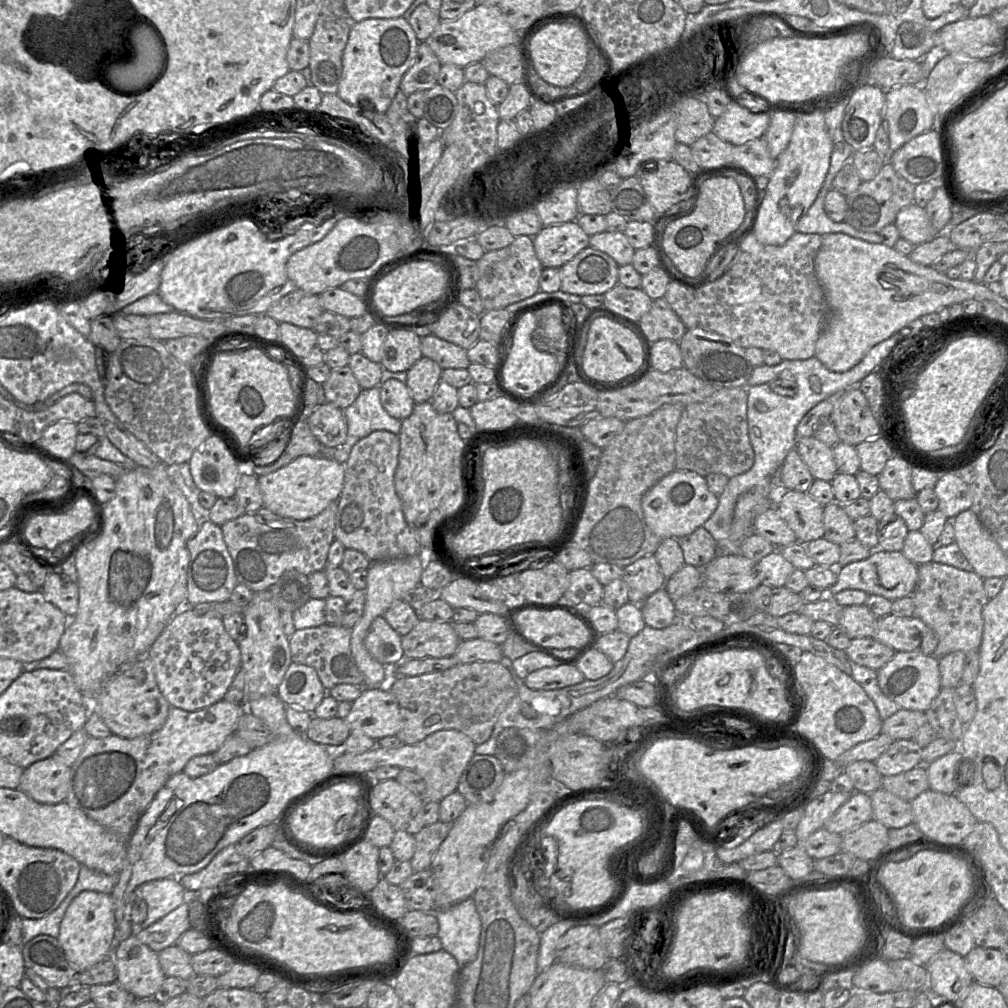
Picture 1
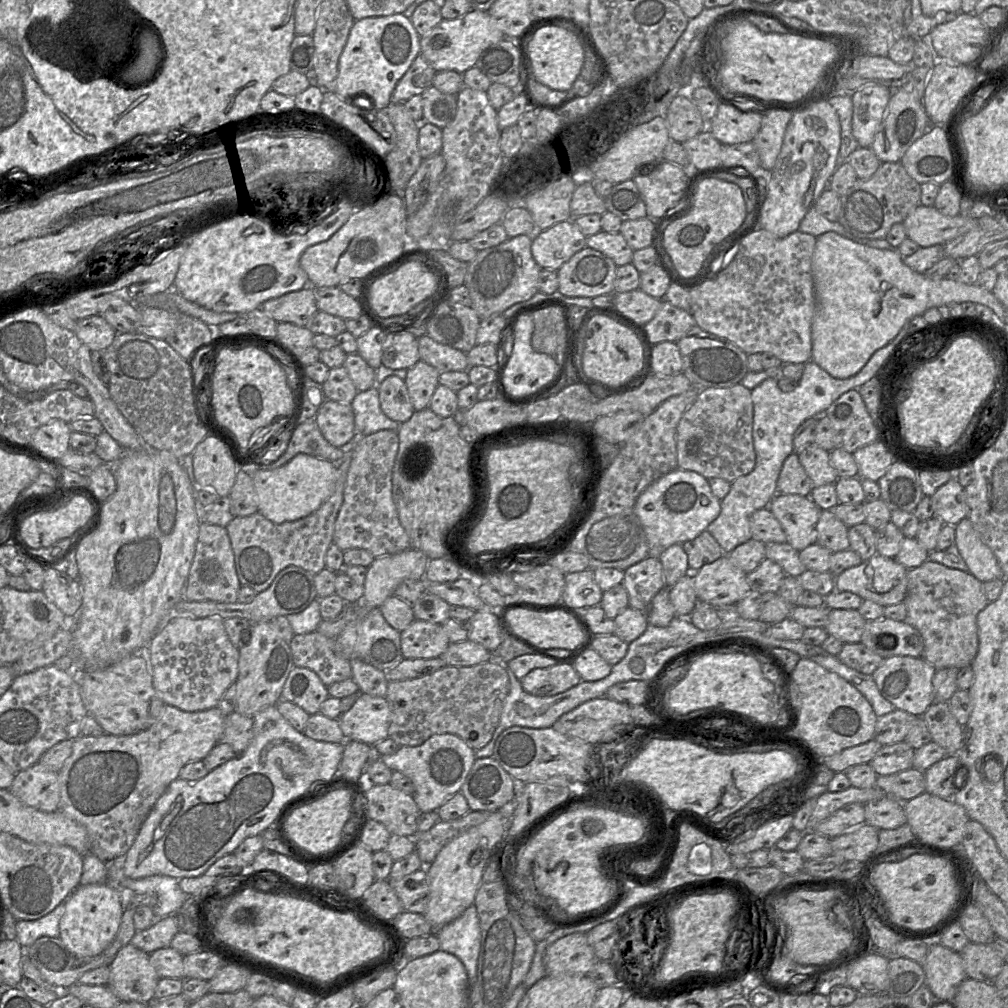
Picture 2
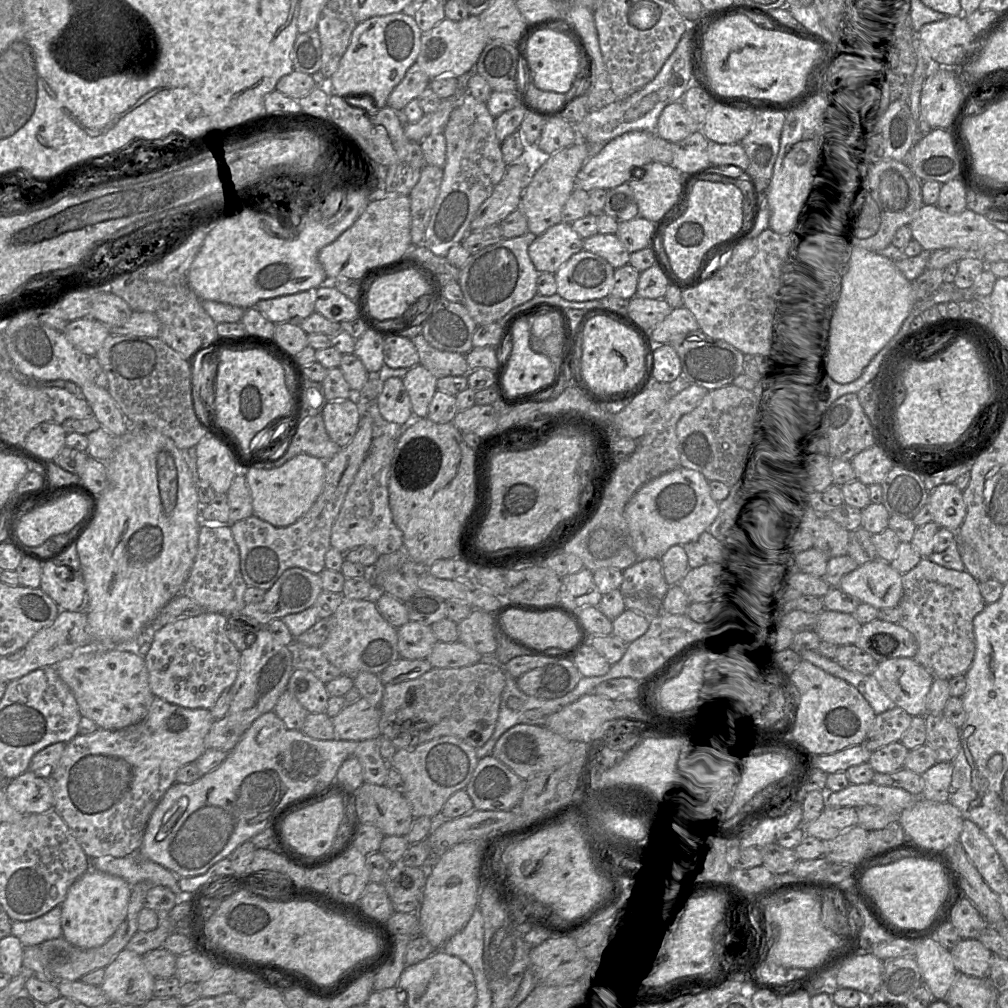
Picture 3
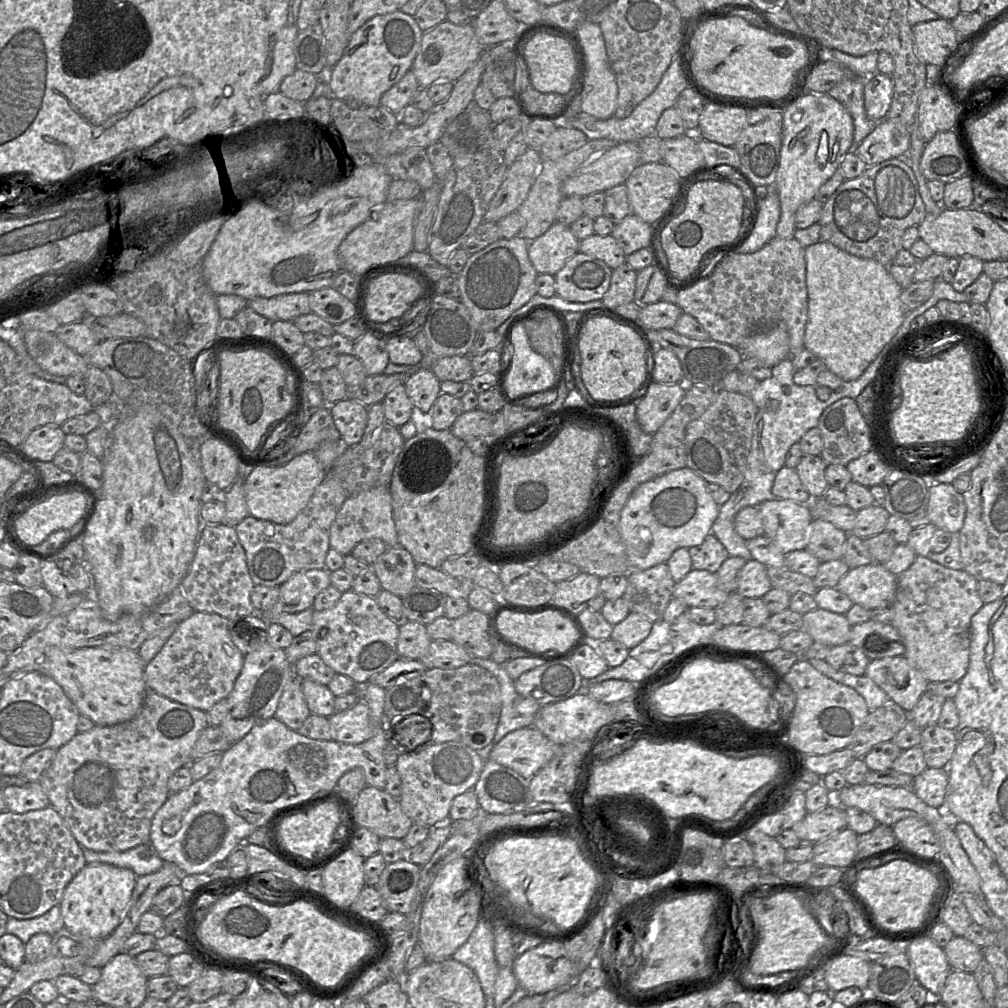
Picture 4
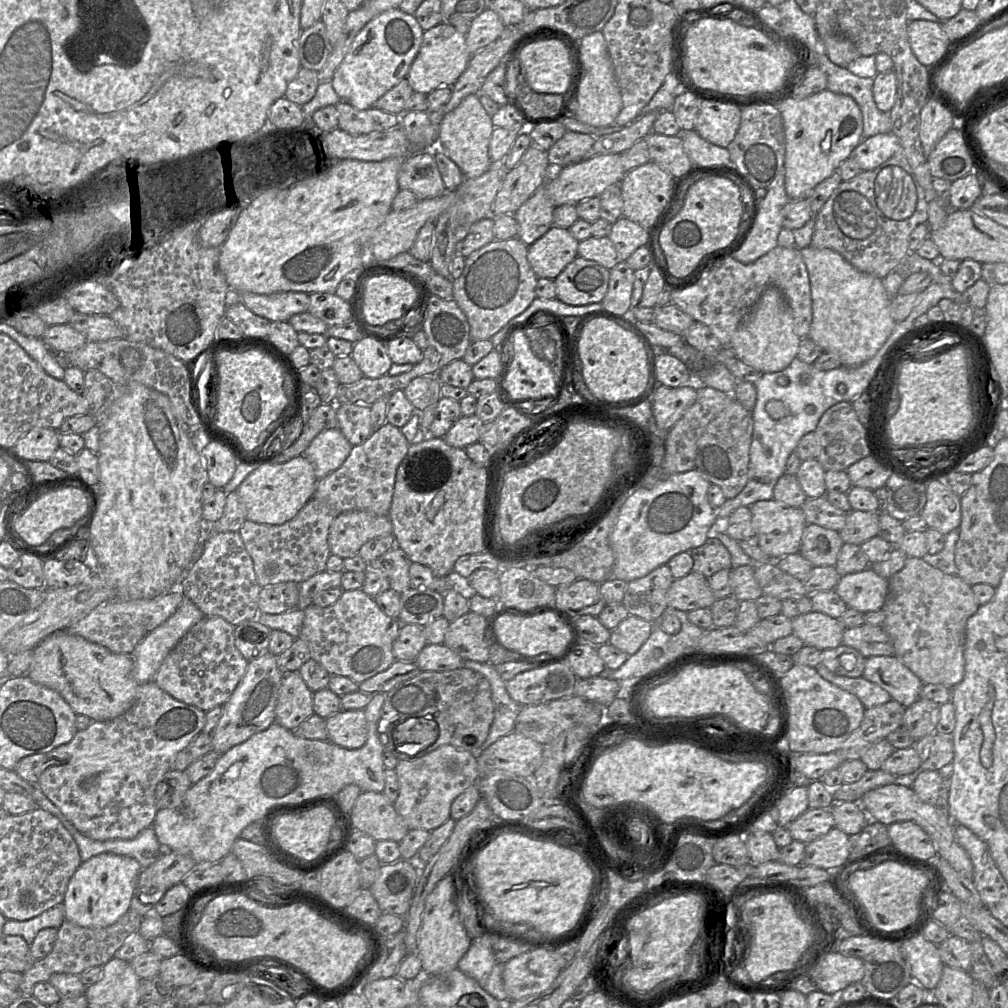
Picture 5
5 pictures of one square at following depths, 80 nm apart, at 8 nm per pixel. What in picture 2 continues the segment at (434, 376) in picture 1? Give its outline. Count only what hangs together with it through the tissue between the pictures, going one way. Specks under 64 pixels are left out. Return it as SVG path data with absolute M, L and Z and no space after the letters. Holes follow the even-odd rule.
M422 360L407 370L405 384L415 411L429 407L432 395L439 385L439 375L436 368Z

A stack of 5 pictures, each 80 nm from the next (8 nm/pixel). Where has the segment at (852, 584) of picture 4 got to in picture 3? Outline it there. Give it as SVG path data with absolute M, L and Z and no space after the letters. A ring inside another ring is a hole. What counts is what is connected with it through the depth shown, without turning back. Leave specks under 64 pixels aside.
M877 558L846 574L838 588L876 609L896 607L903 594L902 575Z

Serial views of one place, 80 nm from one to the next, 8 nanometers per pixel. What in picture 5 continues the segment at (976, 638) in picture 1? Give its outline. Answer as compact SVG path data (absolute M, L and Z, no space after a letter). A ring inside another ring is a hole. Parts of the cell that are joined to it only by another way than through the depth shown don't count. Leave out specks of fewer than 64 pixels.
M908 557L904 567L889 579L888 594L882 608L886 615L884 629L893 641L894 655L923 684L953 688L964 677L966 623L979 607L972 586L958 575L946 574L922 558Z

